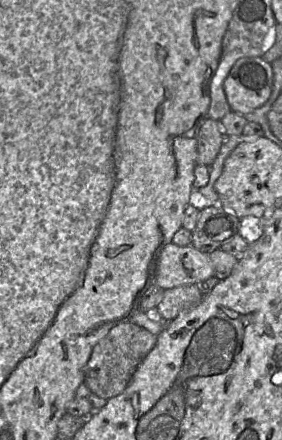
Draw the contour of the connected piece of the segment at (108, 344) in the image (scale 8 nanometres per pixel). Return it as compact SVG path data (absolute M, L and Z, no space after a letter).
M131 322L113 327L94 347L84 367L83 384L94 394L106 400L121 394L135 371L155 347L157 336Z

